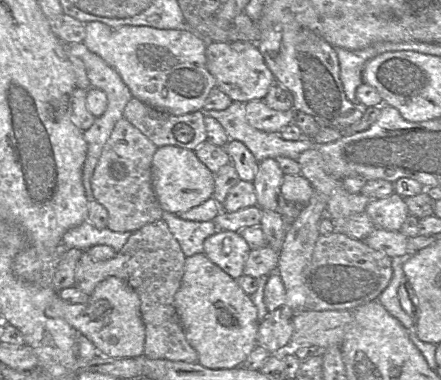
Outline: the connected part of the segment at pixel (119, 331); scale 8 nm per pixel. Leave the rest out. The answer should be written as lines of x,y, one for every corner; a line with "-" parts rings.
108,277
100,282
87,302
71,304
63,301
56,293
45,314
61,318
79,334
88,338
98,353
111,358
134,358
143,355
145,326
141,318
140,299
137,293
122,279

